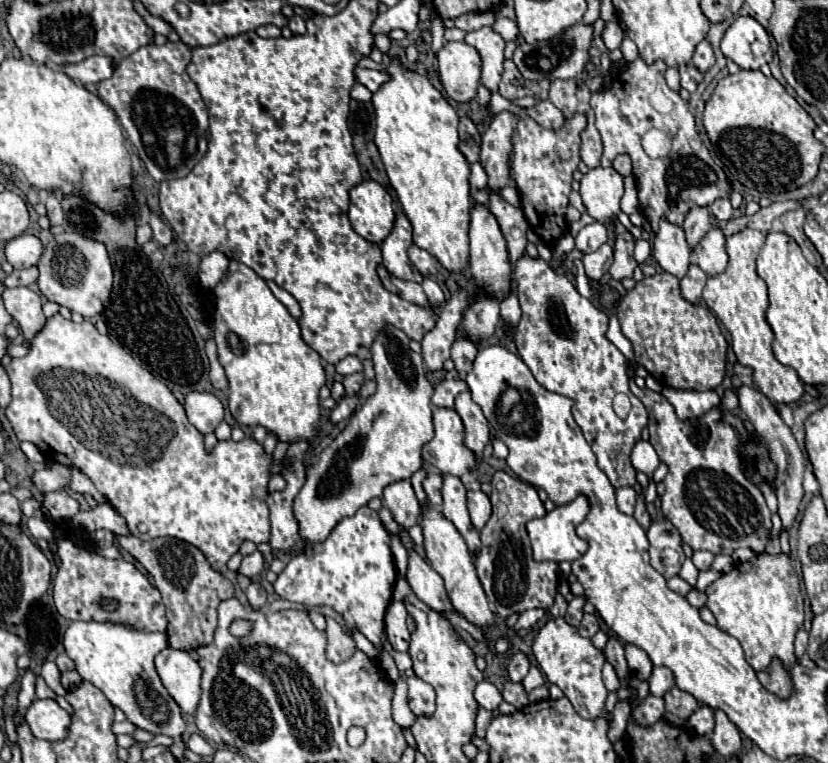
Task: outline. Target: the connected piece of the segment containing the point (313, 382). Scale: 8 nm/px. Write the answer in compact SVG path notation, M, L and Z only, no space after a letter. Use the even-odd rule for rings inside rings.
M231 261L229 263L229 269L227 273L223 275L223 279L219 281L219 285L215 287L215 307L213 307L213 325L215 325L215 343L217 343L217 355L219 355L219 361L225 369L225 375L227 375L227 381L229 381L229 411L233 415L233 419L239 423L239 425L247 425L247 427L265 427L269 433L273 433L277 437L277 441L283 441L283 443L289 443L287 447L287 453L283 457L283 469L281 469L281 475L283 479L287 481L287 487L283 491L275 491L275 493L269 493L267 495L267 507L269 507L269 513L271 513L271 541L269 545L275 549L275 551L289 551L293 549L297 543L299 543L299 525L297 525L297 519L293 515L293 499L297 497L297 493L301 491L301 487L305 485L305 453L307 449L311 447L313 439L317 437L319 433L319 421L321 421L321 405L319 405L319 389L325 385L325 371L323 371L323 365L321 365L321 357L301 339L301 331L299 331L299 323L289 315L289 311L285 309L285 305L271 293L271 289L267 287L267 283L253 271L249 269L247 265L239 263L239 261Z

